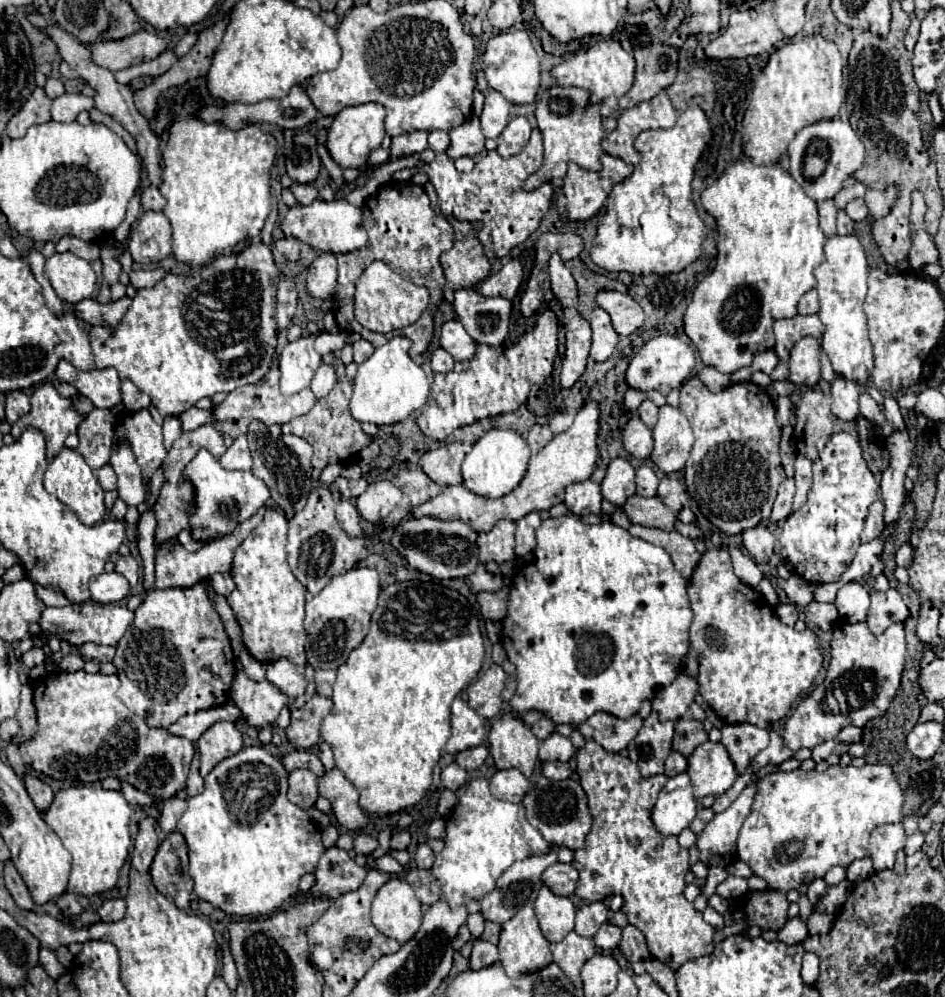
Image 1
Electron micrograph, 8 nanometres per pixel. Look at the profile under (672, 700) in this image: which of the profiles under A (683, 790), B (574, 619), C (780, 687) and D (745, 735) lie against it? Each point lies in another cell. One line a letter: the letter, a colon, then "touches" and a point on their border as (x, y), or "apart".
A: apart
B: touches (666, 685)
C: touches (698, 685)
D: apart

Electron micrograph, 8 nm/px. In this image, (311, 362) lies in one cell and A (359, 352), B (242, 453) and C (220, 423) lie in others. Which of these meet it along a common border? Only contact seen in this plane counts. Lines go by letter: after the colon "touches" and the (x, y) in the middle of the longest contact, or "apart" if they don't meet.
A: apart
B: apart
C: touches (279, 385)

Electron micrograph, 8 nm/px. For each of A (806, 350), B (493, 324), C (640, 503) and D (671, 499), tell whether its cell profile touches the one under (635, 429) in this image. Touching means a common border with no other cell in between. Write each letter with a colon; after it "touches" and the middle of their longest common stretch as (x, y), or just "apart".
A: apart
B: apart
C: apart
D: apart

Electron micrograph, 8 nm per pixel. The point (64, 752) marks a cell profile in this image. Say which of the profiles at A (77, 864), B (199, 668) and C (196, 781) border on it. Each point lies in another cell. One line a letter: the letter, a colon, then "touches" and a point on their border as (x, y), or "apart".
A: touches (88, 782)
B: touches (131, 710)
C: touches (189, 770)

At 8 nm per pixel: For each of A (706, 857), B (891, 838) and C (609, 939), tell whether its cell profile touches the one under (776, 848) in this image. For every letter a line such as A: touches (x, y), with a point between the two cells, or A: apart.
A: touches (745, 818)
B: touches (874, 828)
C: apart

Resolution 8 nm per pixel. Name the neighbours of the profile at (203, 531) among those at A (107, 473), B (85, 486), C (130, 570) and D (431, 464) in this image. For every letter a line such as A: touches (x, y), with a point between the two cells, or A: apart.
A: apart
B: apart
C: apart
D: apart

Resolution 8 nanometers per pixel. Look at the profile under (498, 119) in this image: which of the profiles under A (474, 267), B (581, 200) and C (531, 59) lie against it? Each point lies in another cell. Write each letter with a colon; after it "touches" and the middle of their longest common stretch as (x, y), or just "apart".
A: apart
B: apart
C: touches (501, 94)

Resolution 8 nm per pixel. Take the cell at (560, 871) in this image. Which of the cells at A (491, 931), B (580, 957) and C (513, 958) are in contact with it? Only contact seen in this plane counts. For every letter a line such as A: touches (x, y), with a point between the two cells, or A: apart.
A: apart
B: apart
C: apart

